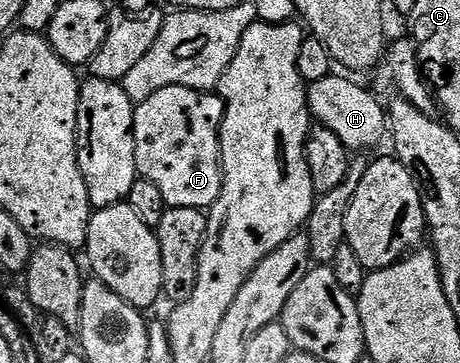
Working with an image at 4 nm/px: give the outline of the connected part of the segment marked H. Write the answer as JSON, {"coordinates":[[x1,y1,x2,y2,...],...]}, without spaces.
{"coordinates":[[332,76,325,80,317,80,310,83,307,87,307,107,311,110,311,117,316,123,325,128,329,128,329,132,335,133,341,139,341,144,347,146,351,152,367,152,363,150,371,150,379,141,386,139,389,134,389,119,384,103,379,103,369,91,363,86,358,86,355,82,350,82,347,78,338,78]]}

